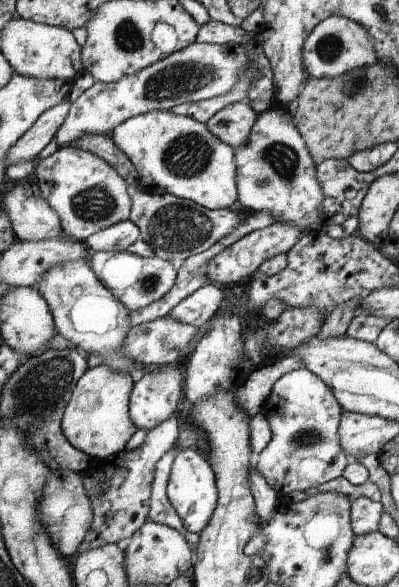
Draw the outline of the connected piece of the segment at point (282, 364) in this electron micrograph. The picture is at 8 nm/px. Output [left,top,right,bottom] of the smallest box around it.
[236,355,307,418]

